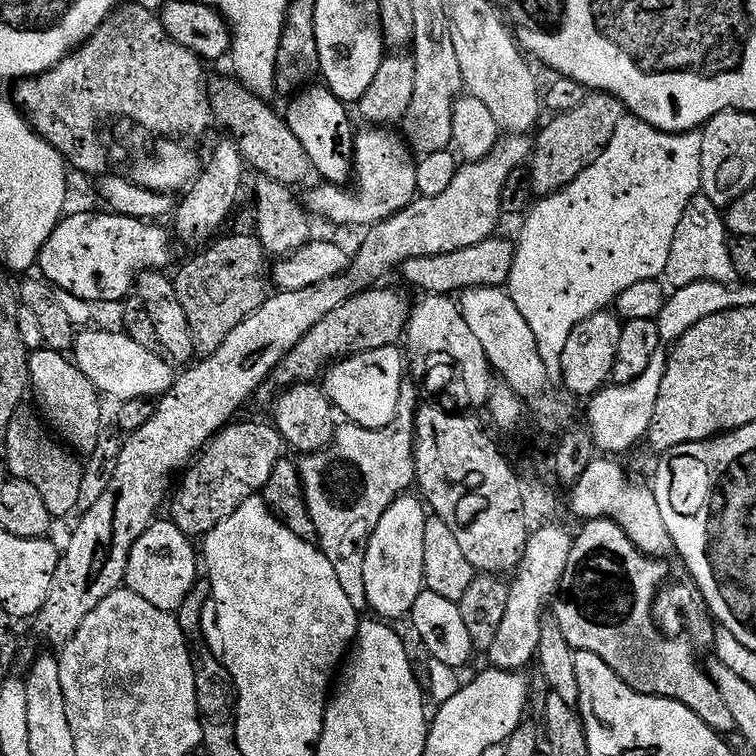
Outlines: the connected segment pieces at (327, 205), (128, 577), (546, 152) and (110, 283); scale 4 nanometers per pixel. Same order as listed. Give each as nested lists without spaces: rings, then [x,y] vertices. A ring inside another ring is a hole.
[[[378,126],[365,129],[354,139],[352,176],[357,194],[347,193],[341,185],[320,184],[302,198],[311,215],[324,216],[336,224],[369,228],[402,211],[417,197],[416,160],[407,143],[397,133],[392,133],[395,131]]]
[[[157,519],[142,534],[142,538],[134,542],[126,566],[124,584],[134,594],[146,598],[150,606],[158,606],[158,610],[163,612],[179,613],[182,602],[186,602],[186,594],[190,594],[198,578],[198,548],[192,544],[195,543],[171,519]]]
[[[592,92],[582,106],[574,106],[574,110],[553,115],[552,121],[548,125],[545,123],[534,136],[530,157],[533,193],[543,198],[570,186],[574,178],[578,178],[600,157],[610,138],[614,138],[614,130],[618,130],[618,122],[622,122],[625,114],[621,100],[609,92]]]
[[[95,210],[84,214],[74,214],[61,219],[60,224],[51,232],[50,238],[44,244],[40,256],[37,260],[39,271],[42,270],[41,275],[48,280],[53,287],[71,294],[77,301],[84,300],[86,302],[118,302],[124,299],[128,292],[129,294],[135,287],[135,280],[141,275],[141,273],[153,270],[162,270],[166,268],[172,260],[172,240],[174,241],[171,231],[164,230],[162,225],[156,222],[149,222],[134,217],[126,217],[124,215],[118,215],[111,212],[103,212]]]

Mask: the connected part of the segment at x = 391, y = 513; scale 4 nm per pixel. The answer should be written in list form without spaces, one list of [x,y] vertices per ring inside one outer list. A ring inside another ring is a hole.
[[[405,494],[396,499],[382,514],[382,522],[368,539],[366,550],[366,598],[368,608],[377,617],[388,622],[397,622],[411,613],[424,587],[424,559],[422,538],[426,535],[426,504],[419,495]]]

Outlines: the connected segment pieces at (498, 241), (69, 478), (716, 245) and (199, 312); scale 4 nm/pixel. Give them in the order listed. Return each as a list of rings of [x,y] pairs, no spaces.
[[[495,234],[486,241],[454,253],[410,258],[402,265],[404,278],[408,283],[421,288],[421,293],[438,296],[446,296],[466,288],[499,288],[507,285],[508,275],[514,266],[516,246],[511,239],[503,240],[501,236]]]
[[[21,406],[10,418],[8,427],[8,470],[17,480],[30,482],[42,499],[46,501],[46,510],[54,518],[68,516],[78,509],[78,493],[82,491],[84,465],[50,431],[49,425],[38,415],[32,406]]]
[[[697,194],[682,214],[678,230],[674,230],[674,242],[670,246],[670,258],[664,271],[667,283],[672,283],[673,289],[685,288],[703,280],[731,285],[737,275],[734,262],[730,262],[729,239],[730,233],[724,225],[721,209],[712,204],[708,196]]]
[[[255,234],[223,236],[209,243],[205,252],[186,261],[181,266],[180,273],[175,273],[174,276],[176,293],[182,302],[182,310],[186,310],[186,318],[190,318],[190,330],[196,339],[196,347],[204,354],[216,352],[218,346],[222,346],[222,342],[226,342],[226,338],[230,338],[230,334],[234,334],[234,330],[238,330],[238,326],[242,326],[242,322],[246,322],[246,318],[254,314],[254,310],[268,301],[270,295],[270,260],[264,247],[260,245],[260,239]]]

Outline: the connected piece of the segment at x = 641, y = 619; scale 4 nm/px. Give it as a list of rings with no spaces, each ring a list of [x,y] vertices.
[[[590,520],[583,527],[580,533],[575,533],[564,571],[566,588],[568,584],[568,608],[572,611],[572,616],[559,617],[560,629],[562,634],[566,634],[566,642],[570,642],[576,652],[589,652],[602,658],[602,662],[606,662],[606,666],[610,666],[610,670],[614,670],[614,674],[618,674],[618,678],[638,694],[678,702],[702,718],[702,722],[714,731],[721,734],[735,733],[733,712],[726,706],[722,693],[718,691],[718,686],[714,686],[712,677],[702,664],[700,668],[691,646],[679,644],[679,639],[662,632],[657,623],[654,609],[657,593],[668,580],[668,568],[664,565],[667,563],[663,559],[648,557],[639,552],[634,542],[612,520]]]

